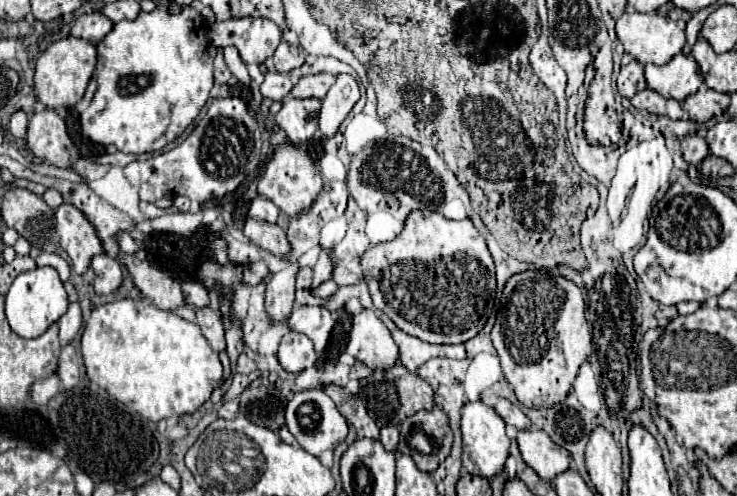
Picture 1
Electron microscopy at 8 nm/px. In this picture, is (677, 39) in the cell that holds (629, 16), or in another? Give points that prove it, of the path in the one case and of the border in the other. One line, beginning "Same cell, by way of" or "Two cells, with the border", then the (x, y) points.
Same cell, by way of (673, 48)

